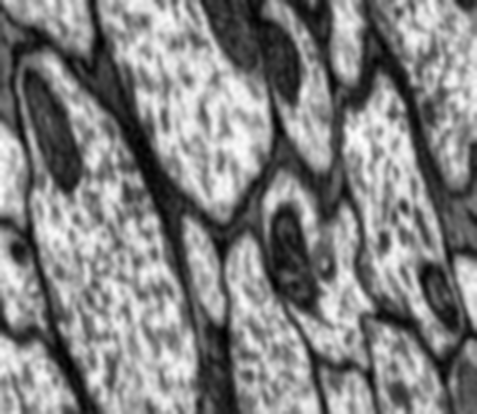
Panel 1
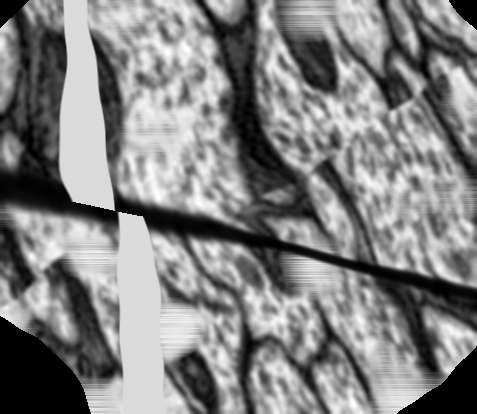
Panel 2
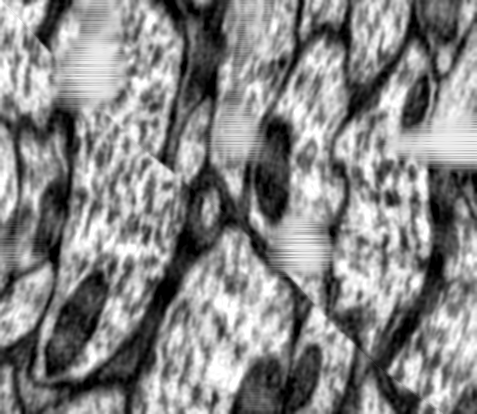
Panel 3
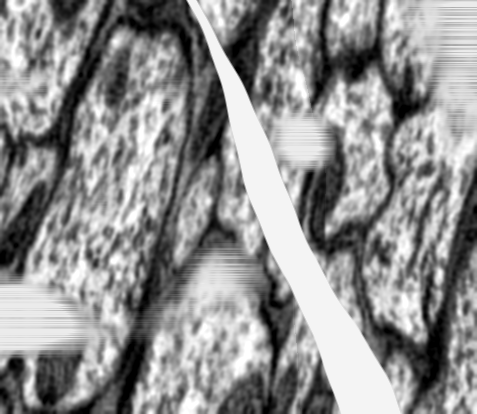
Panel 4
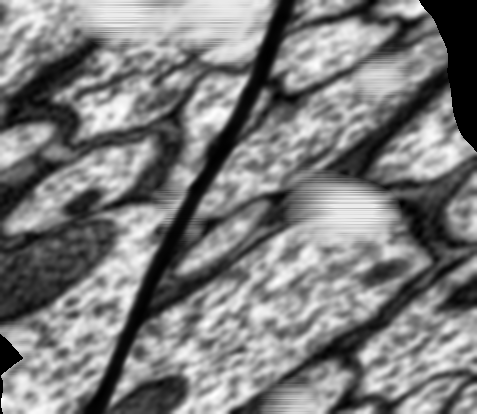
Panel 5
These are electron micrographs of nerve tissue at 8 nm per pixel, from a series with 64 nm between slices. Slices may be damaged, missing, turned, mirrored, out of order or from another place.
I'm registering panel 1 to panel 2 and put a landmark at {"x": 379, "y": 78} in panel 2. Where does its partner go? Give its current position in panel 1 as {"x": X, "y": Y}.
{"x": 28, "y": 217}

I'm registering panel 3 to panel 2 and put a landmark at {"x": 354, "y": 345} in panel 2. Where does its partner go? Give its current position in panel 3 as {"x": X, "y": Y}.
{"x": 286, "y": 15}

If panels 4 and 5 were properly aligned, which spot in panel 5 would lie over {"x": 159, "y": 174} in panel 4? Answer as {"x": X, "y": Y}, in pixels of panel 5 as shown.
{"x": 281, "y": 250}

